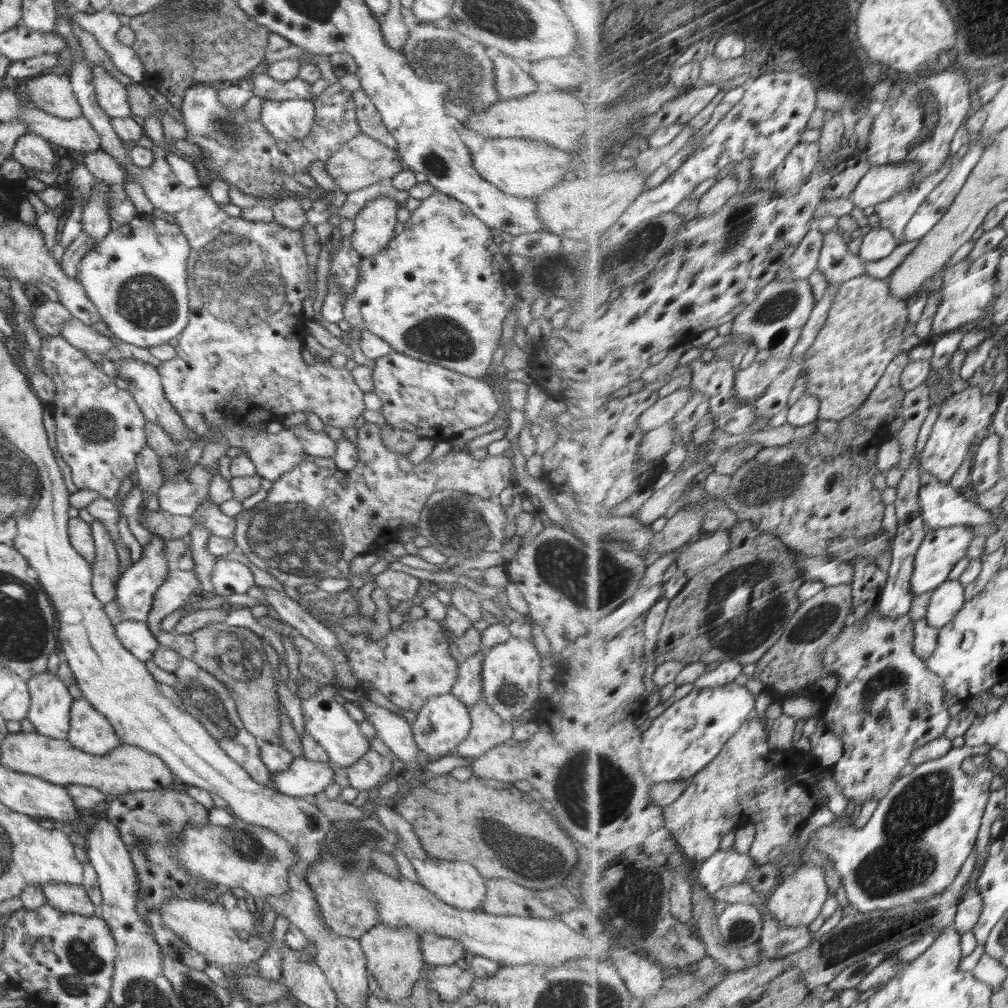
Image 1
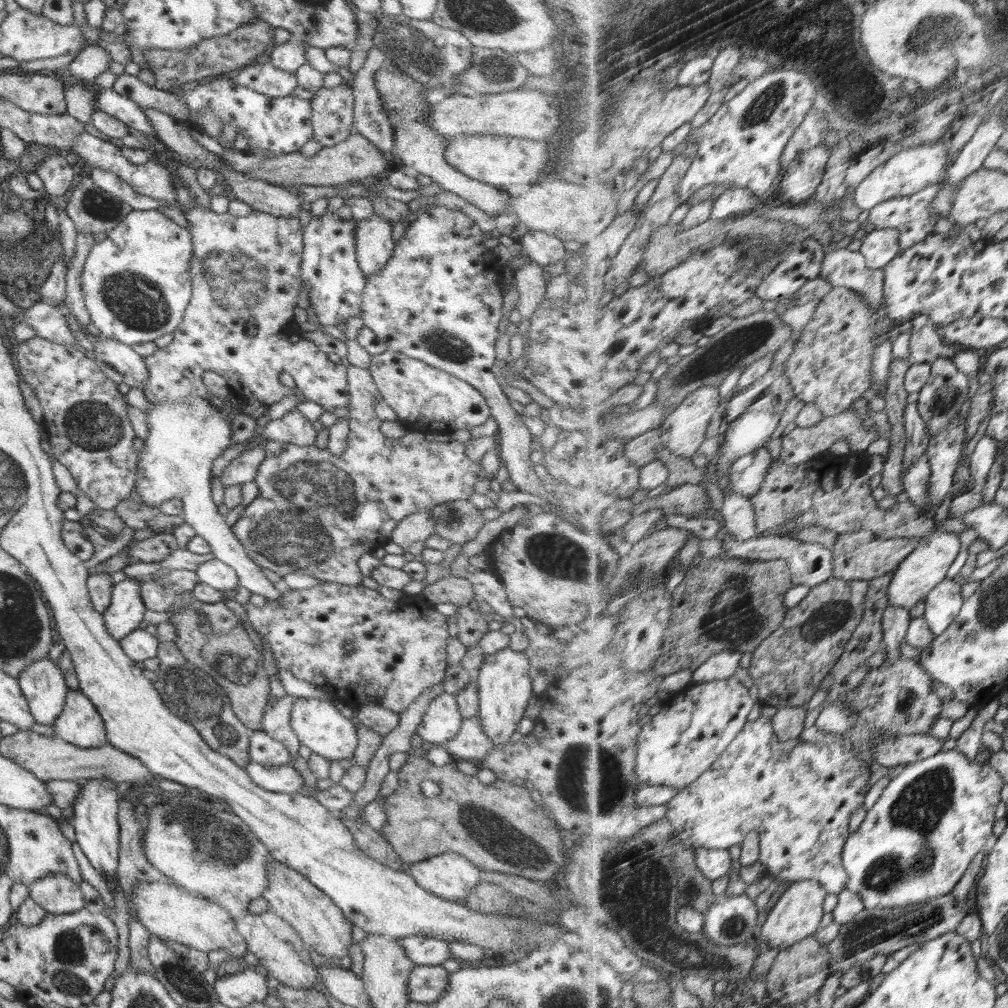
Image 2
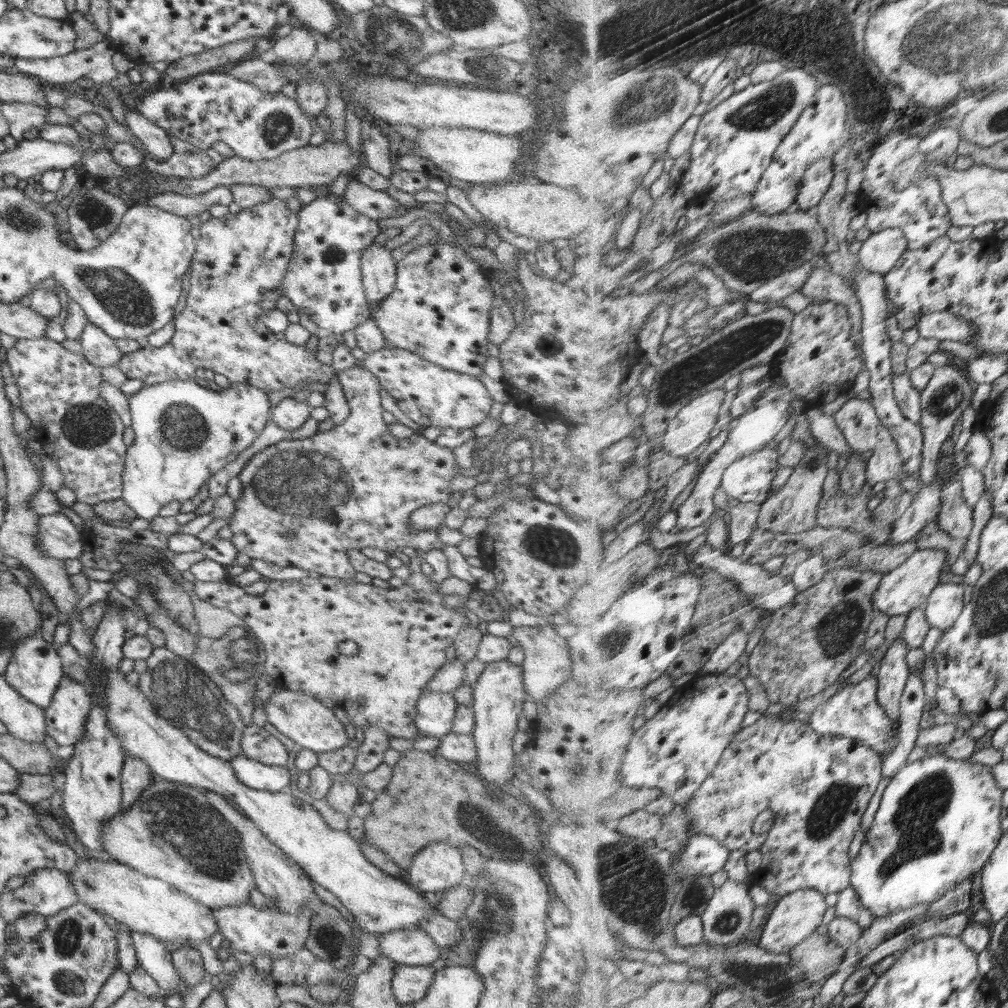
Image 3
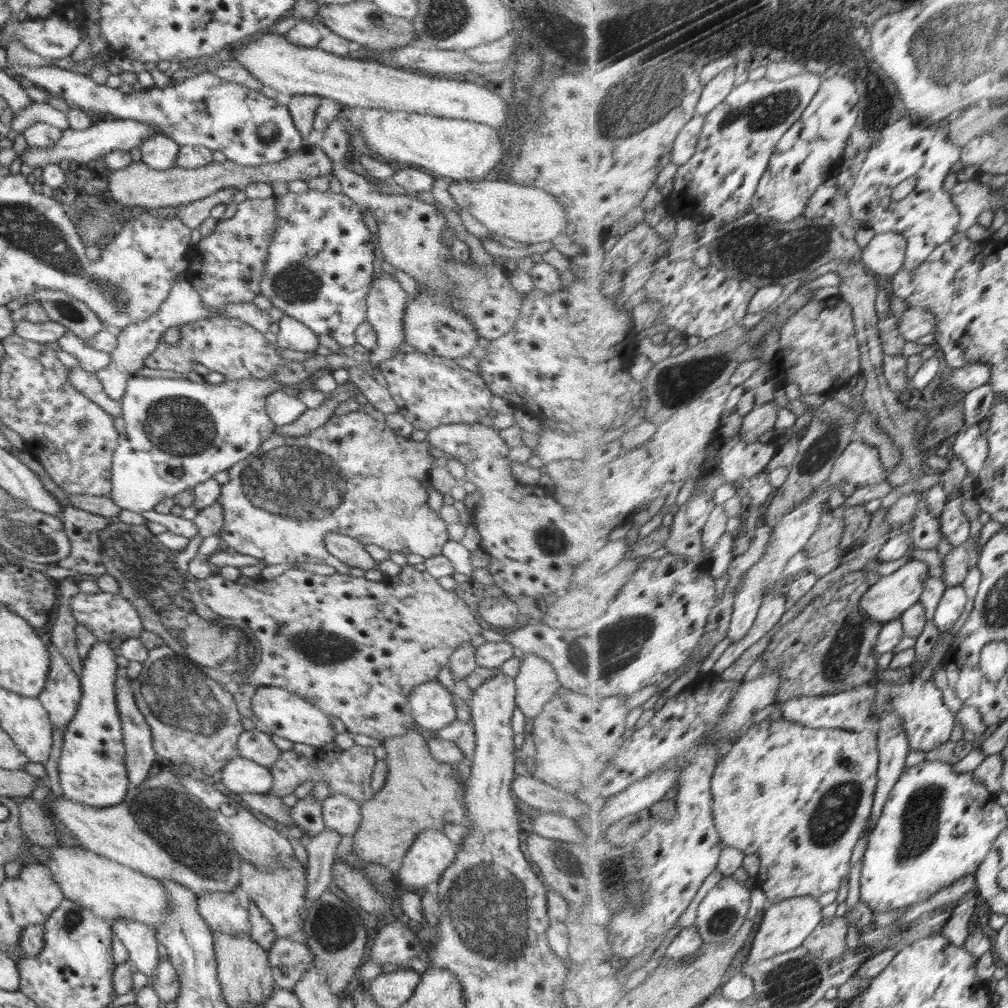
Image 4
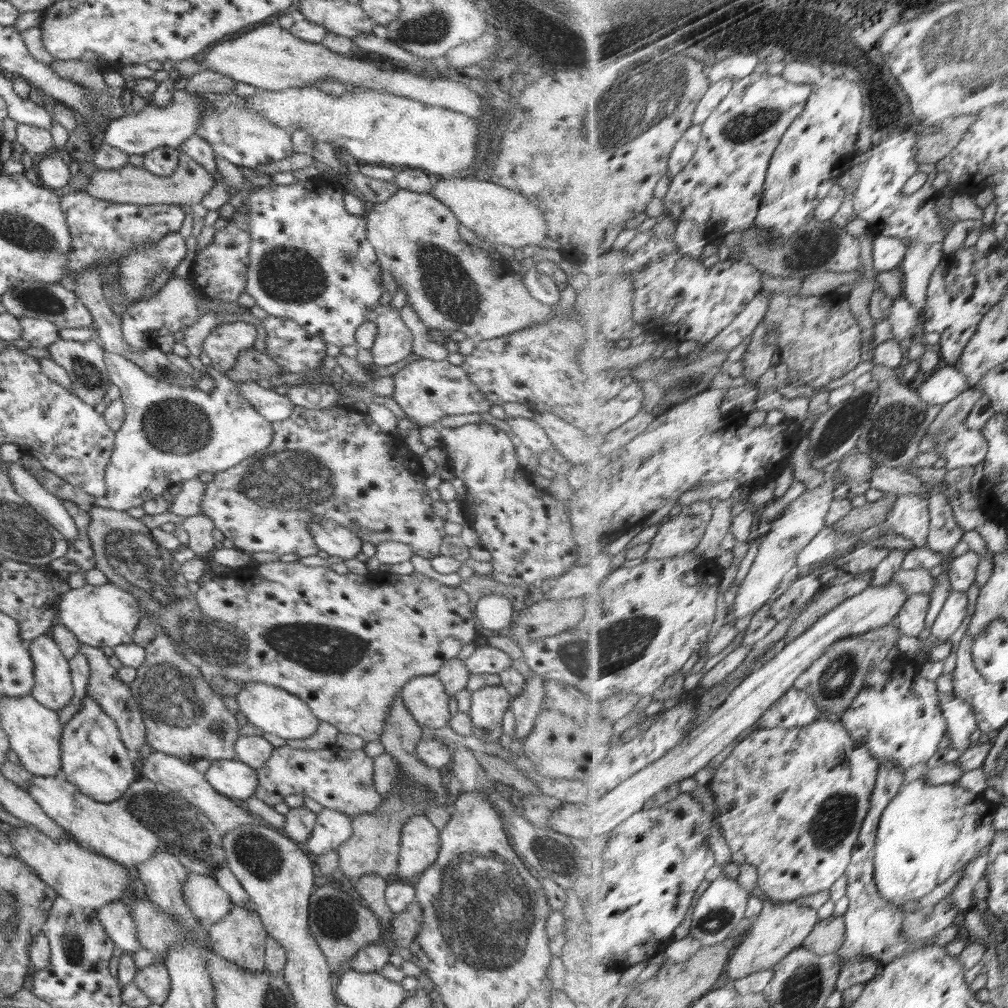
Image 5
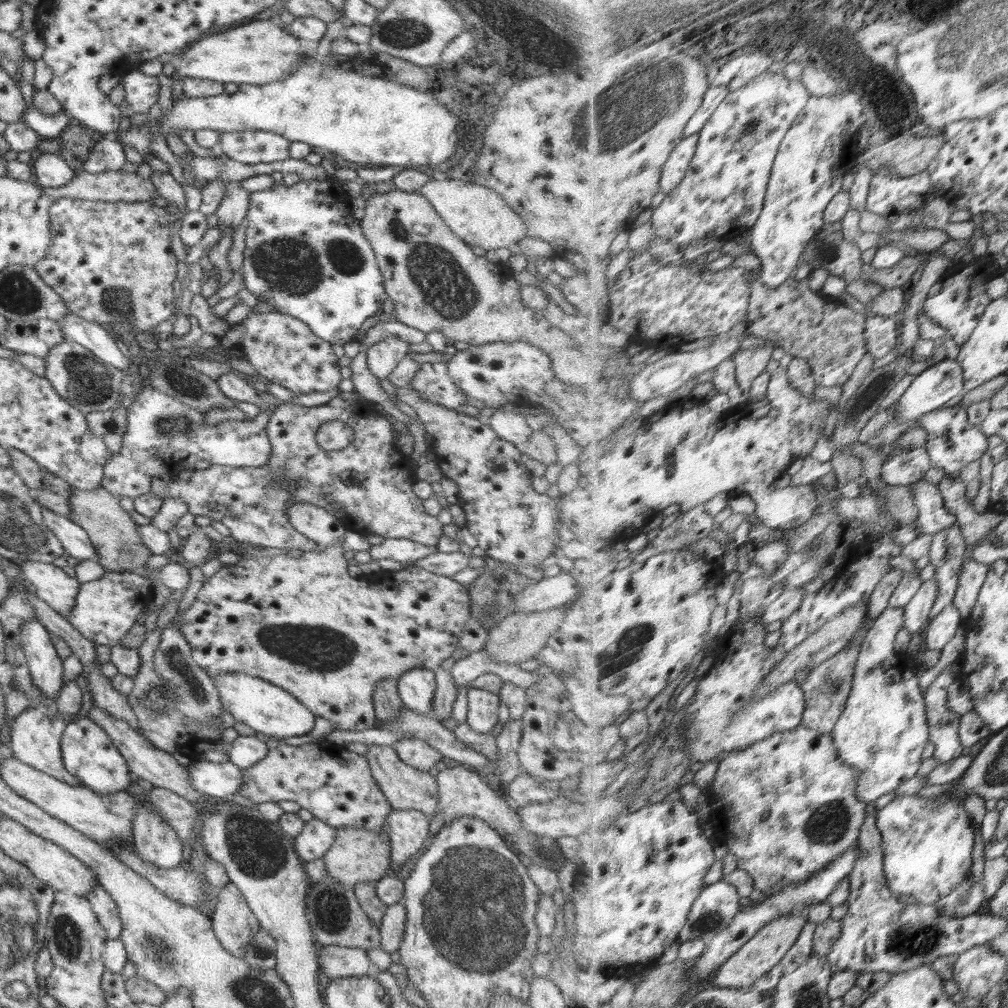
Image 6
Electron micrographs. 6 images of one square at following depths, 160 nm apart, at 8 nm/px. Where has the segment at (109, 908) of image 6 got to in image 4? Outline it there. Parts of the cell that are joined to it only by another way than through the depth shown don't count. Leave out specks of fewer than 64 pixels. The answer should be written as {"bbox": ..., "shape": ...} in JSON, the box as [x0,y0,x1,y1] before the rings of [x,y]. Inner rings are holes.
{"bbox":[109,919,159,979],"shape":[[[114,919],[109,921],[112,932],[122,942],[130,954],[128,962],[135,971],[146,975],[148,979],[156,975],[159,955],[155,930],[130,919]]]}

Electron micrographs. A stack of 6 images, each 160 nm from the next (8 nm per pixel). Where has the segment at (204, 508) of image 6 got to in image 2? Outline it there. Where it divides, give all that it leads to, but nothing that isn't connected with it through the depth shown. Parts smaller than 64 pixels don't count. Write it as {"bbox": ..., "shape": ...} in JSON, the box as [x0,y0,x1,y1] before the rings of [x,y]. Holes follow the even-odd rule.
{"bbox":[231,364,485,586],"shape":[[[349,364],[347,366],[347,381],[349,392],[349,434],[346,438],[346,451],[342,452],[340,457],[334,457],[332,456],[332,452],[328,452],[326,449],[319,449],[315,445],[300,447],[289,443],[282,444],[280,446],[282,448],[280,455],[266,456],[266,459],[262,461],[260,467],[256,470],[254,482],[258,486],[258,495],[248,504],[244,510],[244,514],[242,514],[242,517],[238,519],[236,524],[231,526],[232,532],[243,544],[245,551],[255,564],[258,567],[275,572],[280,577],[300,572],[308,576],[314,576],[316,580],[322,580],[323,582],[332,582],[345,586],[361,585],[363,576],[357,562],[362,554],[366,554],[367,552],[372,553],[375,549],[388,544],[391,541],[392,531],[404,518],[416,512],[431,510],[434,506],[444,504],[444,502],[467,500],[475,493],[474,486],[476,486],[476,483],[480,483],[485,477],[485,470],[482,468],[481,462],[473,462],[466,458],[464,452],[465,444],[462,442],[453,440],[446,443],[428,441],[425,438],[426,434],[419,431],[408,432],[406,436],[402,436],[402,438],[396,440],[383,436],[381,432],[381,420],[377,417],[375,411],[375,404],[382,401],[383,396],[377,389],[369,370]]]}

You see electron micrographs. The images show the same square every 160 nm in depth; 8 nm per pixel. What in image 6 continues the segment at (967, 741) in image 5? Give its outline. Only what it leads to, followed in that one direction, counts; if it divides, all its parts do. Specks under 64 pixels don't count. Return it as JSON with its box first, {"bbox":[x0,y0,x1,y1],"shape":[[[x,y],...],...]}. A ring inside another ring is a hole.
{"bbox":[927,666,964,764],"shape":[[[949,666],[927,690],[927,715],[929,716],[931,743],[936,745],[934,757],[946,764],[964,754],[964,743],[960,736],[963,715],[948,706],[950,686],[960,679]]]}

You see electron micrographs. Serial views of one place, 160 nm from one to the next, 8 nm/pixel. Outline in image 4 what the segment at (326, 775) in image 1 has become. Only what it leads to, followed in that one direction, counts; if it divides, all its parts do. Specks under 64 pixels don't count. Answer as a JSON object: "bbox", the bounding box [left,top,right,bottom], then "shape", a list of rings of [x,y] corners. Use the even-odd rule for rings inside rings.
{"bbox":[216,755,273,794],"shape":[[[238,755],[227,761],[216,784],[232,794],[268,793],[273,785],[273,776],[269,769]]]}

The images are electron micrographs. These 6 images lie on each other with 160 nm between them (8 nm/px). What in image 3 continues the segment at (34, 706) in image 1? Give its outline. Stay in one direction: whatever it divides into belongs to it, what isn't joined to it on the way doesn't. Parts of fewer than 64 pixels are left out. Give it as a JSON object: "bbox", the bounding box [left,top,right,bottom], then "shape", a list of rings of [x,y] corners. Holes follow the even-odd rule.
{"bbox":[3,632,63,710],"shape":[[[33,632],[14,645],[10,664],[3,677],[20,696],[46,710],[50,706],[50,701],[59,687],[63,675],[61,658],[58,656],[56,645],[44,640],[41,632]]]}

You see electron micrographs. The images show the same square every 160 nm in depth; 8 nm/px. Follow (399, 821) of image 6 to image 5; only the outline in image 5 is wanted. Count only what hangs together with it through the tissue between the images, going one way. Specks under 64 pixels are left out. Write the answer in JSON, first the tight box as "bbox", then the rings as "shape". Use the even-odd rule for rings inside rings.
{"bbox":[396,814,440,883],"shape":[[[424,814],[411,816],[402,826],[396,879],[413,883],[440,852],[439,830]]]}

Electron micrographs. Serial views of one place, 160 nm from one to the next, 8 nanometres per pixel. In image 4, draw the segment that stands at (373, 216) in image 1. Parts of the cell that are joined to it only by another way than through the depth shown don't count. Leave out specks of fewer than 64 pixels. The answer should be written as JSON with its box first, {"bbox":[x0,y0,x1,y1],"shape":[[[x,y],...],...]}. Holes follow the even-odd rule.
{"bbox":[366,272,409,362],"shape":[[[388,272],[375,274],[373,283],[370,285],[366,302],[366,321],[376,331],[377,348],[372,351],[369,360],[372,362],[382,362],[392,358],[395,354],[404,352],[404,348],[408,346],[405,342],[403,310],[409,295],[400,287],[400,283],[396,278],[390,276]]]}

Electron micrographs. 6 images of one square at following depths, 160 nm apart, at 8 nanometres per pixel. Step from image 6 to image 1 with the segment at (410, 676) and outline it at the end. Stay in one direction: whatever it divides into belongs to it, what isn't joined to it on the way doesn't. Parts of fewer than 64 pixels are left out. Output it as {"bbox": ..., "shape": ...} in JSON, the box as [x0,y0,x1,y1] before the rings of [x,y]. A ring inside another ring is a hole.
{"bbox":[411,692,471,756],"shape":[[[451,692],[445,695],[430,697],[420,708],[416,722],[412,722],[411,731],[415,743],[419,750],[426,752],[427,756],[446,756],[454,750],[468,736],[471,729],[471,717],[469,716],[469,708],[462,704]]]}

